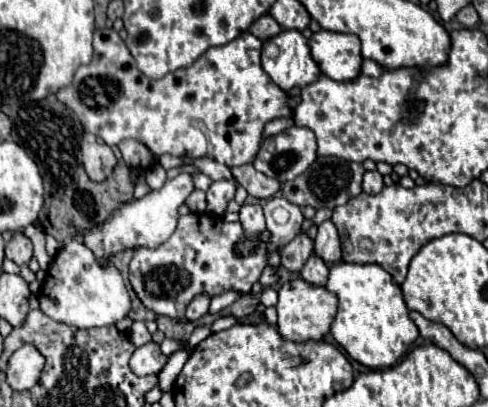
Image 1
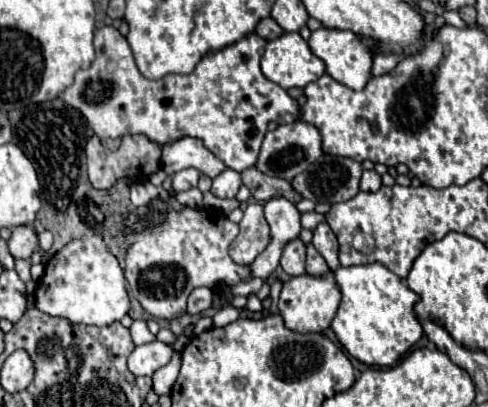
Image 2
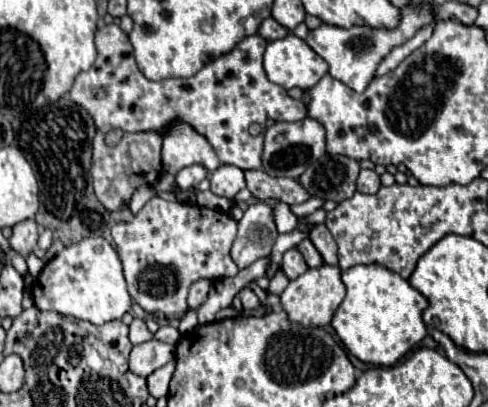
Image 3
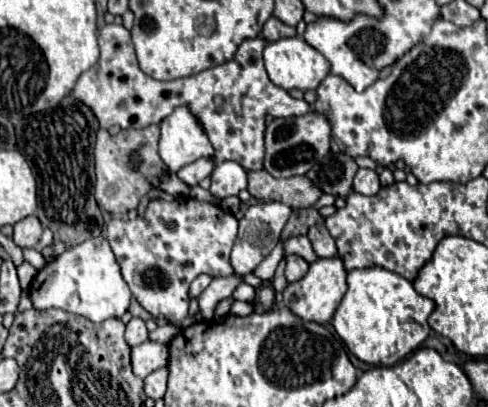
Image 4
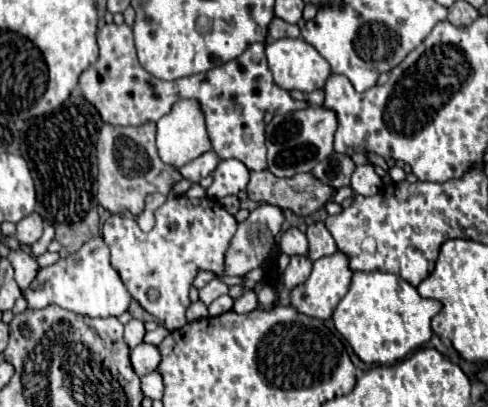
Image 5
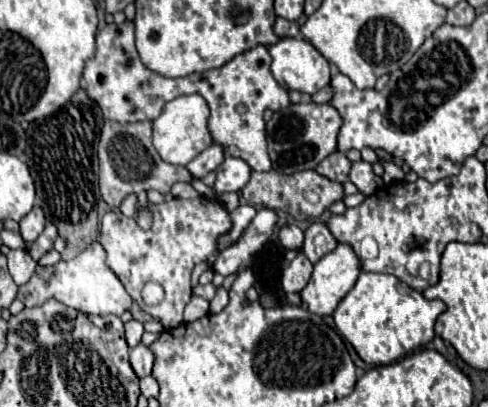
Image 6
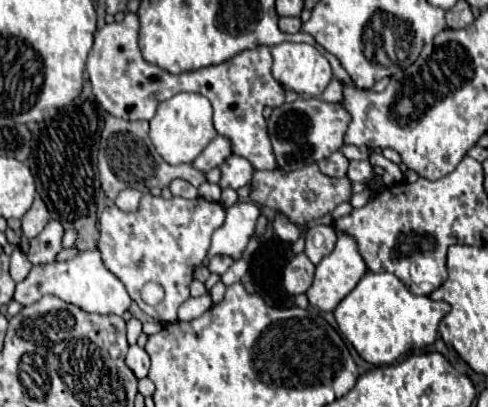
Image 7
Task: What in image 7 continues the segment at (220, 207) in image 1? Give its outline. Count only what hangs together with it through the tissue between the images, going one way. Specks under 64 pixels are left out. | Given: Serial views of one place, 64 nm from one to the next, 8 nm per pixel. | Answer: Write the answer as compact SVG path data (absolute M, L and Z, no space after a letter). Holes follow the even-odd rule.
M228 156L224 160L224 164L220 166L220 172L222 172L222 178L220 178L220 188L242 188L246 184L250 184L252 180L252 164L248 164L248 160L240 158L240 156Z

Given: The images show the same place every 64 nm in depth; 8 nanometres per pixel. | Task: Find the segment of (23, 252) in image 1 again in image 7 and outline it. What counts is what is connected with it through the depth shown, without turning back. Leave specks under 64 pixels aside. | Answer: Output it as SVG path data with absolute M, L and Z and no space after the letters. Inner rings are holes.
M36 198L32 208L22 216L22 234L26 238L36 238L48 224L48 220L50 220L50 216L48 216L44 202L40 198Z

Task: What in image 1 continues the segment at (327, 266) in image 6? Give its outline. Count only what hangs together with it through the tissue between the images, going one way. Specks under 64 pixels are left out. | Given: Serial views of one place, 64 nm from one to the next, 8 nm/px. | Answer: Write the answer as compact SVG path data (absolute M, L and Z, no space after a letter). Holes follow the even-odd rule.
M302 280L286 282L278 292L278 332L284 340L292 342L308 342L308 340L322 340L330 324L336 316L336 296L330 294L326 288L314 288Z

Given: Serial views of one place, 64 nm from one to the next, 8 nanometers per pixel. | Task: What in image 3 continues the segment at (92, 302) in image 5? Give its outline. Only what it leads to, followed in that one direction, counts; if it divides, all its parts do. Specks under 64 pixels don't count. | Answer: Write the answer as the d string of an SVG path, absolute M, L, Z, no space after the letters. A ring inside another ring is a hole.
M102 236L84 238L54 256L36 278L32 298L40 310L54 310L62 316L74 316L98 326L120 320L130 310L130 294L126 290L120 258Z

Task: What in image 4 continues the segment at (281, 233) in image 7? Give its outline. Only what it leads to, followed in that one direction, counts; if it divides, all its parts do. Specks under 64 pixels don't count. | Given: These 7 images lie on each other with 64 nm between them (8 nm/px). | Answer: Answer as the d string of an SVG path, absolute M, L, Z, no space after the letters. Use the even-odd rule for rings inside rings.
M308 236L288 238L288 240L284 242L284 250L286 250L286 254L298 254L298 256L302 256L308 264L312 264L312 262L318 260L318 256L316 256L316 252L314 252Z

